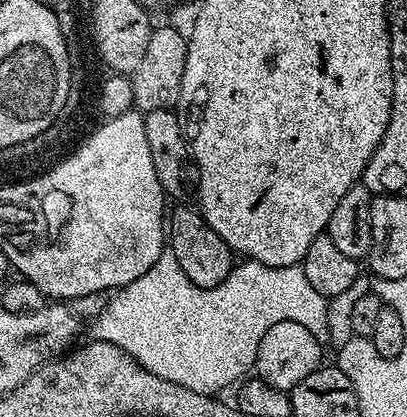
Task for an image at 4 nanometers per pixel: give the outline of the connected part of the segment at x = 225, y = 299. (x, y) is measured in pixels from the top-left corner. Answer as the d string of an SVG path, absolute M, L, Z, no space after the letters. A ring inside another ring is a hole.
M167 248L139 280L110 297L114 298L90 324L88 337L123 348L147 372L155 372L163 380L183 384L191 392L220 395L224 386L240 383L256 367L259 340L267 328L291 320L321 336L329 321L330 303L311 288L300 265L242 263L234 265L227 280L215 288L199 288L187 280L175 252Z

